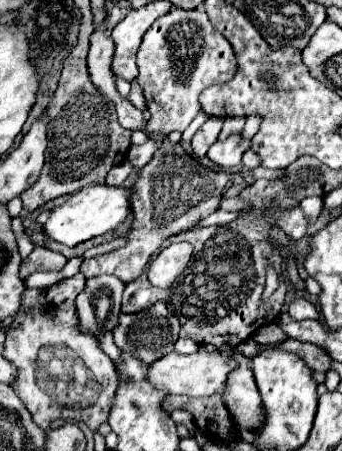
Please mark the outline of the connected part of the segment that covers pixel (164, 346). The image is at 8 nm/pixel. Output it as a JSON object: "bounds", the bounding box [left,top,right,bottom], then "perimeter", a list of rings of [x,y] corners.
{"bounds":[113,301,179,365],"perimeter":[[[159,301],[151,309],[141,311],[141,313],[133,313],[133,315],[121,313],[119,323],[113,329],[113,337],[115,337],[115,345],[119,349],[125,349],[125,351],[137,355],[143,363],[151,365],[159,357],[165,357],[169,351],[173,351],[173,345],[179,339],[179,321],[177,321],[177,317],[173,317],[167,311],[165,303]]]}

